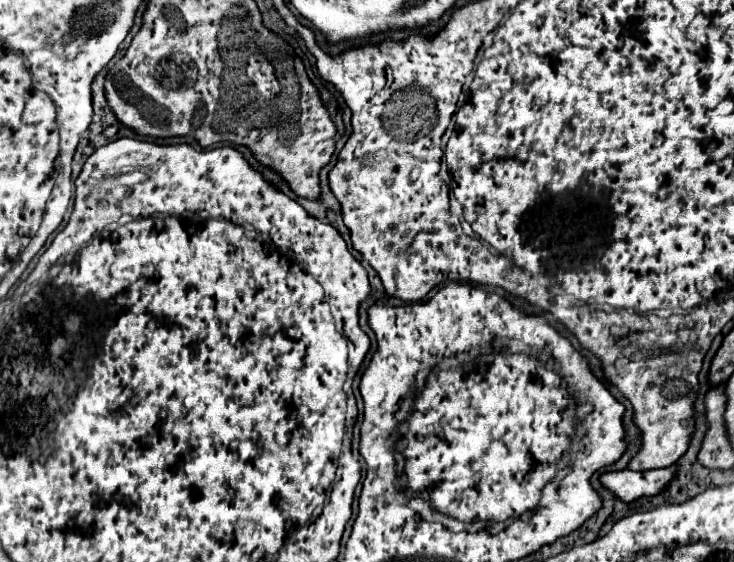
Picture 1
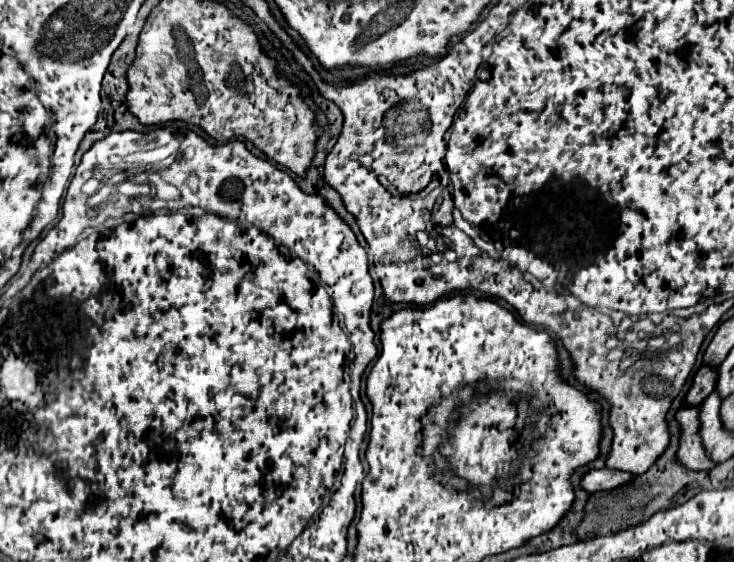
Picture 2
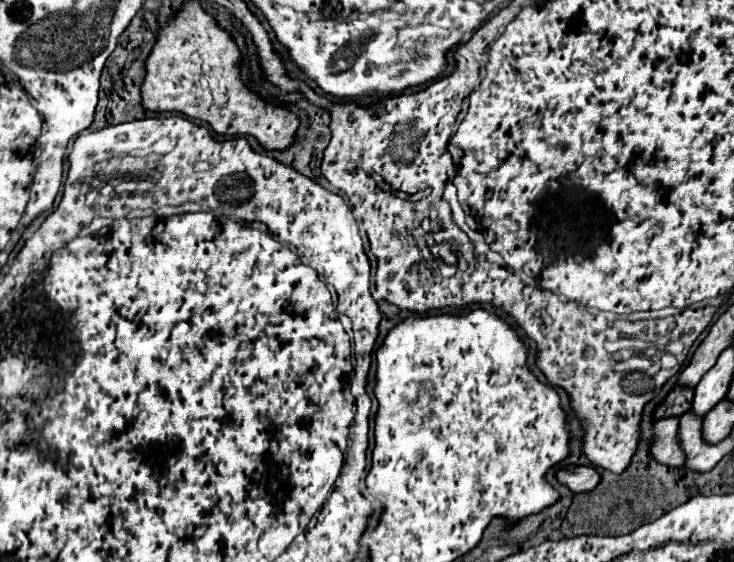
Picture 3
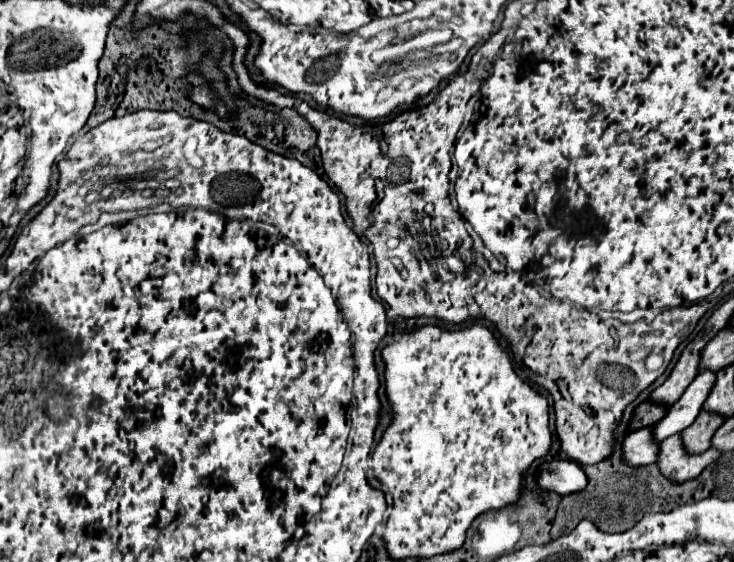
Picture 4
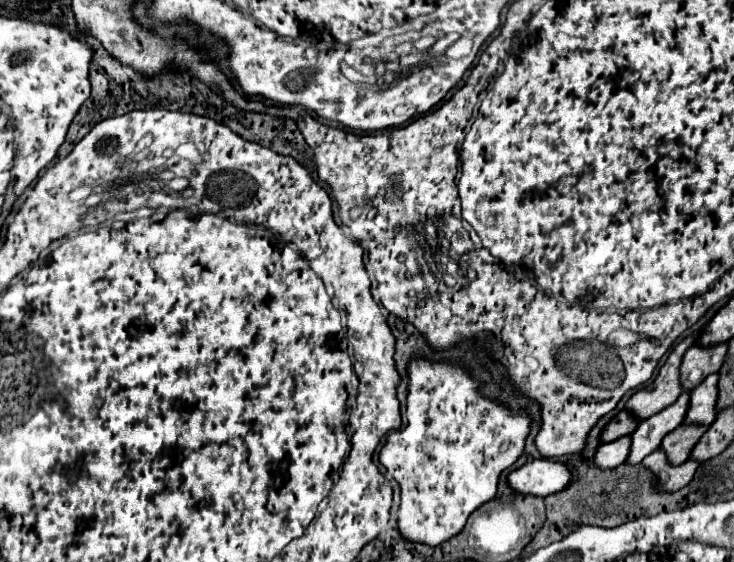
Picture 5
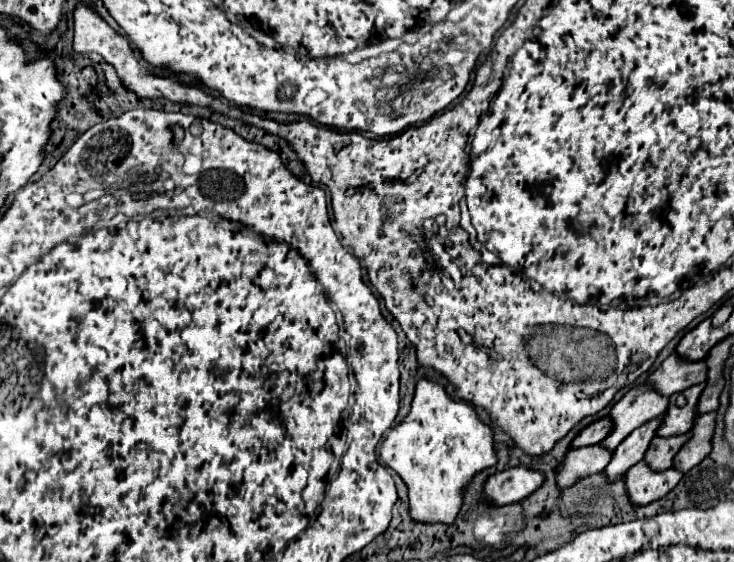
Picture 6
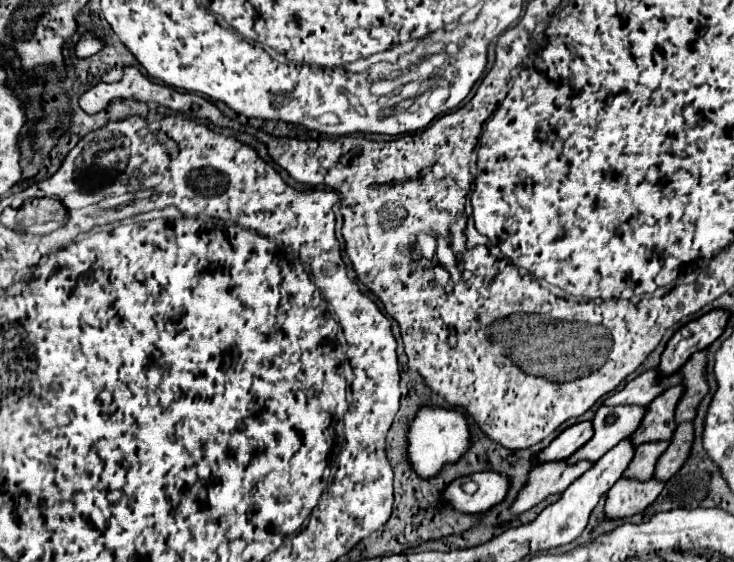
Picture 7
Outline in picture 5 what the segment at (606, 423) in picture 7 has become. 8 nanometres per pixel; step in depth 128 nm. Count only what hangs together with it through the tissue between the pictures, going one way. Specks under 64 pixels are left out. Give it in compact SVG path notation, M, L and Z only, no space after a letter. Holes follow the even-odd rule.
M698 332L690 334L678 346L674 346L674 350L670 352L666 364L660 368L654 382L636 390L632 394L632 398L626 402L626 410L632 412L632 416L636 416L638 422L654 416L656 412L664 410L674 400L678 400L678 396L682 394L682 388L680 388L680 382L678 382L678 366L680 366L682 354L694 344L696 336L698 336Z

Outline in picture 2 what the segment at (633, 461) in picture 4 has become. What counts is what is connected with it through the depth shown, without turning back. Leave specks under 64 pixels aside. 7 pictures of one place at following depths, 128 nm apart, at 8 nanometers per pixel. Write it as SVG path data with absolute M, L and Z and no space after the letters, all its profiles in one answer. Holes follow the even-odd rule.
M682 408L676 422L680 426L676 460L690 470L710 470L714 464L708 460L698 436L698 408Z

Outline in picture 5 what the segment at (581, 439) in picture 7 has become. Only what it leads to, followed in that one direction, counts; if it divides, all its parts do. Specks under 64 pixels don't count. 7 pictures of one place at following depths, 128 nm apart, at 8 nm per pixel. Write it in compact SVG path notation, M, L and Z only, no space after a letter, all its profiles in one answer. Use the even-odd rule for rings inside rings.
M622 410L620 414L616 414L600 432L600 442L612 442L620 436L632 434L634 428L638 426L638 422L634 420L634 416L628 410Z

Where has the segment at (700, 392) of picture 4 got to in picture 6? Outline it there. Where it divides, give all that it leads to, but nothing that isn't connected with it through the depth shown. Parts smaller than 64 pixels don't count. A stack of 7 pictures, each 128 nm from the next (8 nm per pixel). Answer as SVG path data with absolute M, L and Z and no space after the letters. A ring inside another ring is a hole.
M654 418L650 422L646 422L644 426L636 428L612 454L612 460L610 464L604 468L604 476L608 482L616 482L620 480L628 468L632 468L634 464L638 464L642 458L644 458L644 452L650 444L650 440L654 438L654 432L656 428L660 426L660 418Z

